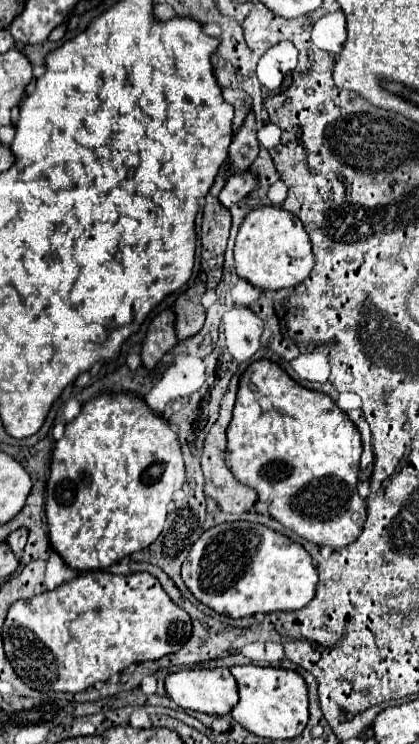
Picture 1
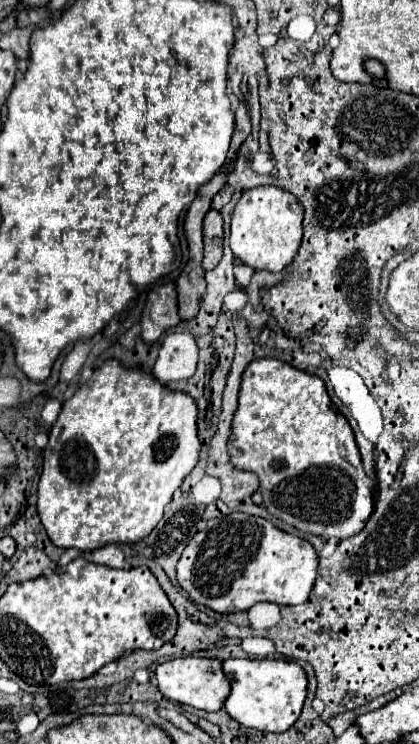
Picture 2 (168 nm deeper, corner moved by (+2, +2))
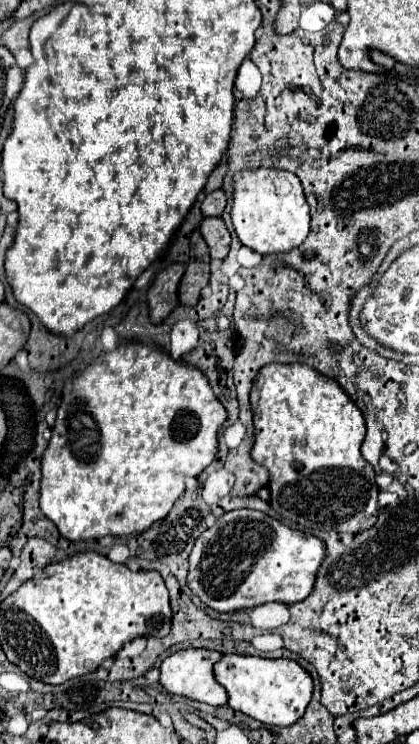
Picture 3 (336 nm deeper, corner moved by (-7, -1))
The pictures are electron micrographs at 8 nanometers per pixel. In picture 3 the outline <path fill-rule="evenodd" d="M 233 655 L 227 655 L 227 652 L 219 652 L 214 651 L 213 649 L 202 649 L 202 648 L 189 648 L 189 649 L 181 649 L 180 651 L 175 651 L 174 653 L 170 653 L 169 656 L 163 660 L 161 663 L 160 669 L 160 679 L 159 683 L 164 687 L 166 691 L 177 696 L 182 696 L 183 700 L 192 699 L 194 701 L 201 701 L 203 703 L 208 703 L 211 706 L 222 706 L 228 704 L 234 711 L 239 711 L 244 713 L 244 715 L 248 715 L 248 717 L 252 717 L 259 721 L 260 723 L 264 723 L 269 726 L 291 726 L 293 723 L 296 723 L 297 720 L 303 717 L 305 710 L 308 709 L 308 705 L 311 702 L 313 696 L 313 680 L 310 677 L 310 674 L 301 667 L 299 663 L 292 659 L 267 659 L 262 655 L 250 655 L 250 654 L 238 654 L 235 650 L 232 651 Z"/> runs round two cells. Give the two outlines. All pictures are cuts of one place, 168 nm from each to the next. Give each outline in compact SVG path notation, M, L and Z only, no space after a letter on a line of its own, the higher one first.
M189 648L181 649L170 653L163 660L160 669L159 683L166 691L177 696L182 696L183 700L192 699L208 703L211 706L222 706L228 704L228 696L225 688L217 683L213 675L214 663L222 657L222 652L213 649Z
M223 652L222 657L214 663L213 675L215 681L225 688L228 705L234 711L239 711L269 726L291 726L303 717L313 696L313 680L310 674L292 659L267 659L262 655L238 654Z

